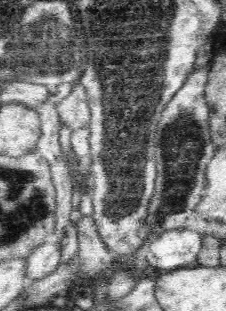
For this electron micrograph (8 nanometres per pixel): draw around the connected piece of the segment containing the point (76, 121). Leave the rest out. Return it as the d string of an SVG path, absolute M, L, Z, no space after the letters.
M76 81L69 95L56 100L56 109L59 113L59 127L68 127L70 131L78 131L89 125L91 111L87 102L87 93L82 84Z

